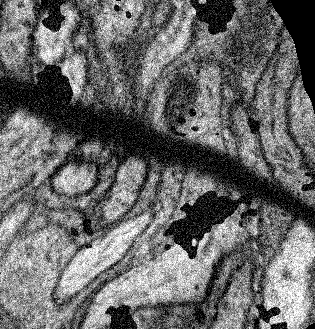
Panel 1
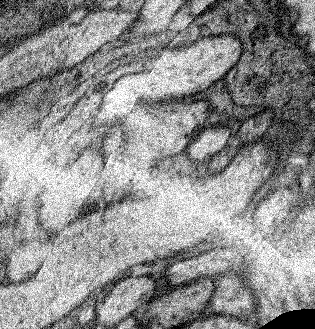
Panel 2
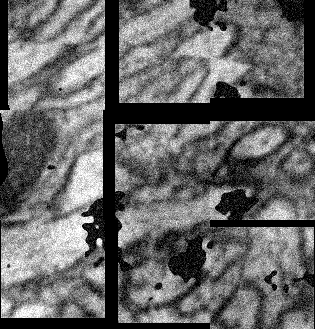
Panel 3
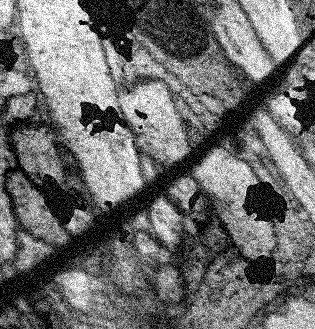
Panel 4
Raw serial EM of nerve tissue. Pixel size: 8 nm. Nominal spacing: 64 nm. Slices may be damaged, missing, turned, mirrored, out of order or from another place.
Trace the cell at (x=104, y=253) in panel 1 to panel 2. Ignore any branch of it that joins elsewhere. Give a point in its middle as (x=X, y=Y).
(x=177, y=72)

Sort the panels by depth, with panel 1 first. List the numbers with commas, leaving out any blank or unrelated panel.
1, 2, 4, 3

